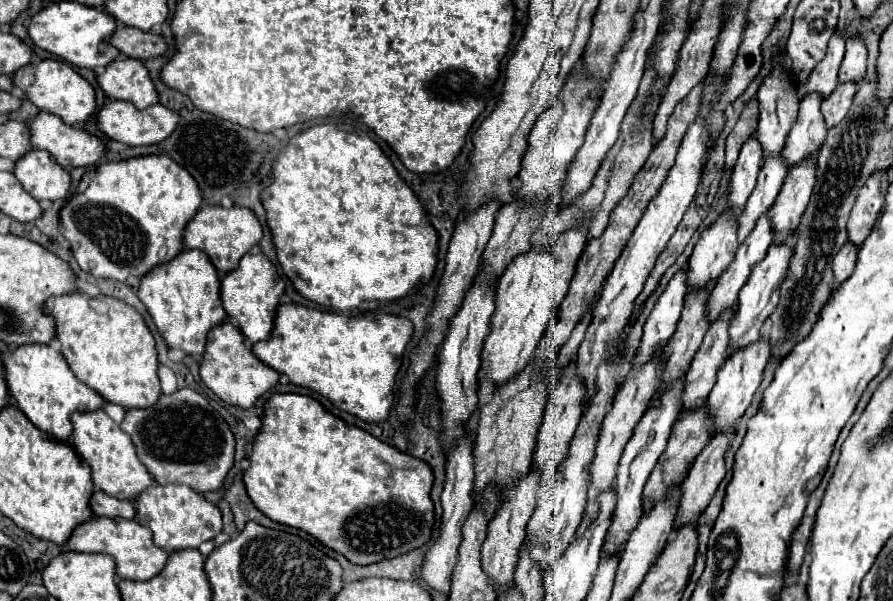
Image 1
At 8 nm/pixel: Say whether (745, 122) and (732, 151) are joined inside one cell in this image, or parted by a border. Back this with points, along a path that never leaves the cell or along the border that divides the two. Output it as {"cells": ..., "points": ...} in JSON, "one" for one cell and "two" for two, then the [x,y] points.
{"cells":"one","points":[[735,137]]}

